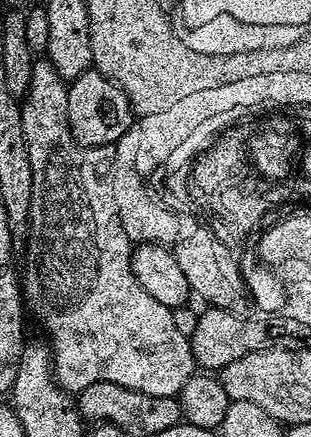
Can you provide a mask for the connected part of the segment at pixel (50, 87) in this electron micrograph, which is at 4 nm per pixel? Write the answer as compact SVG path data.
M49 59L35 60L32 67L32 79L28 83L28 91L21 98L22 122L24 123L24 139L28 143L28 159L32 159L32 211L30 212L30 235L24 250L26 256L26 274L20 277L20 288L27 310L34 312L36 320L42 324L42 329L54 340L52 344L52 360L54 362L54 377L59 386L71 395L82 392L84 387L92 387L92 383L107 381L108 383L120 383L120 387L128 387L132 391L140 391L144 395L164 395L165 397L177 397L182 392L184 383L195 376L196 366L190 339L180 335L176 327L176 319L173 312L164 303L156 303L140 283L136 283L136 275L132 275L132 263L130 254L132 242L130 236L124 231L120 223L118 208L114 202L114 196L110 190L110 176L114 170L114 151L109 145L100 147L84 147L78 145L68 127L68 81L57 73L56 67Z

